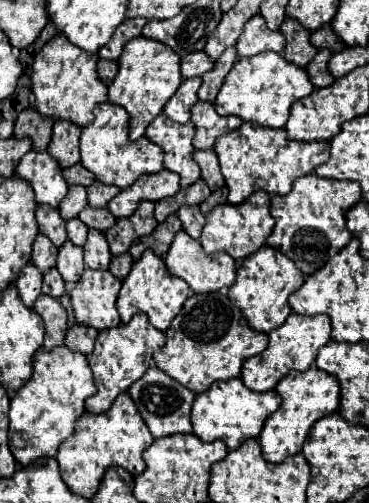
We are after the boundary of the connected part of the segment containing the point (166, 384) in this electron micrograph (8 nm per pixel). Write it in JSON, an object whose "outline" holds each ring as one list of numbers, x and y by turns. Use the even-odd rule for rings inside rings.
{"outline":[[159,367,147,369,147,373,129,387,129,395,135,401,139,413,143,415,143,421,147,423,147,427,155,439,173,435,173,433,193,433,189,411,191,411,195,393,189,391,187,387,183,387,181,383,177,383,175,379,167,377]]}

